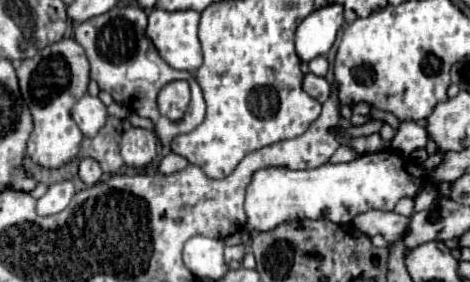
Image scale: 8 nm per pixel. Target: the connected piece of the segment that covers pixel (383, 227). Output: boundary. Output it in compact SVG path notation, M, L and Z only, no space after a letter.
M370 210L366 214L360 214L354 220L354 226L364 234L368 234L370 238L376 234L382 234L388 240L388 244L394 244L396 240L406 236L410 228L410 216L400 216L396 212Z

